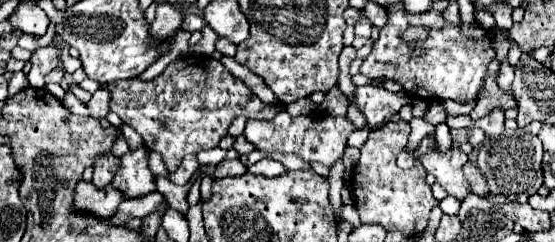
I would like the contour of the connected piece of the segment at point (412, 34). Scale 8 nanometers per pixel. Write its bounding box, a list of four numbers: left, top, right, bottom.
[402,25,429,42]

